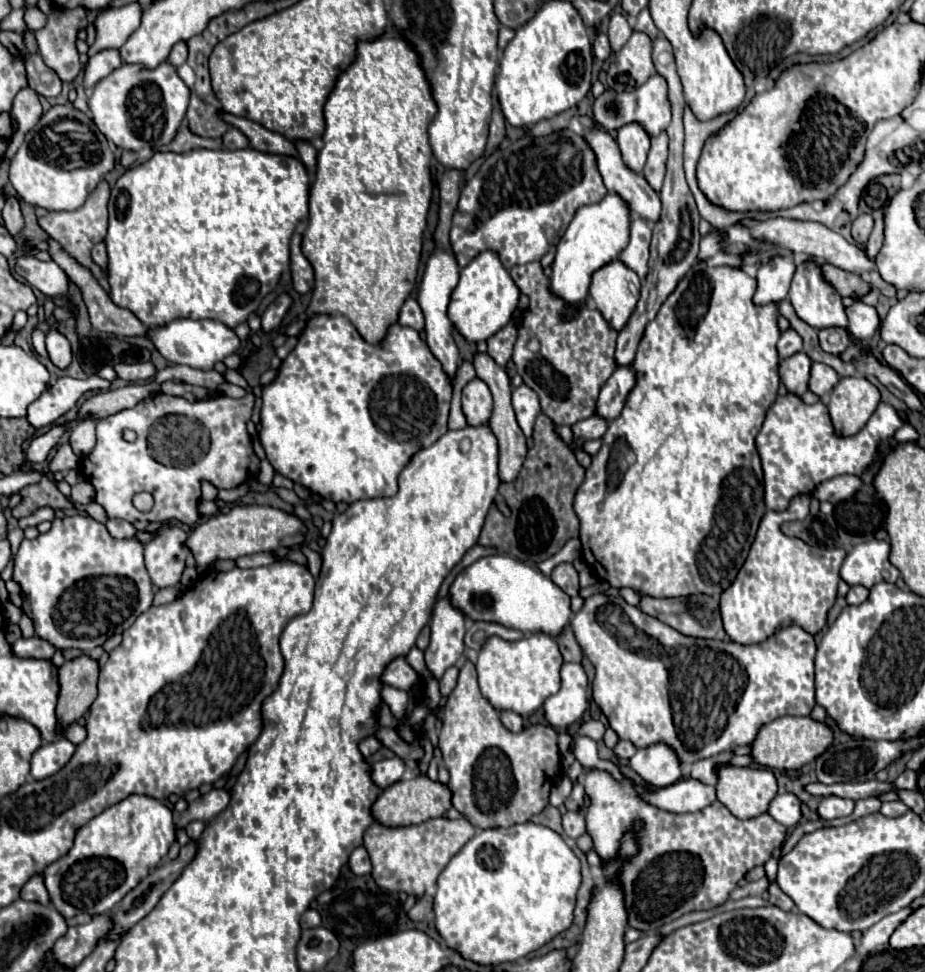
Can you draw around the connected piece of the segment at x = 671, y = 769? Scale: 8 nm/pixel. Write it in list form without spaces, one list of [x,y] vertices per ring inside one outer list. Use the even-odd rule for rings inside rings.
[[[664,742],[638,748],[638,752],[630,758],[630,766],[654,788],[666,788],[682,778],[682,764],[674,750],[670,750]]]

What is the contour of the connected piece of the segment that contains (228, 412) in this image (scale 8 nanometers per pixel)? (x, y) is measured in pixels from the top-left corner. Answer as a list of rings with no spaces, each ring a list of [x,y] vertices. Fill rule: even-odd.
[[[156,394],[150,400],[138,402],[130,410],[122,410],[108,418],[98,420],[96,424],[96,448],[82,460],[82,472],[96,488],[96,502],[104,506],[108,518],[120,518],[126,522],[138,520],[166,520],[176,518],[182,524],[194,526],[198,522],[198,502],[200,502],[200,484],[208,480],[216,488],[236,488],[252,474],[258,474],[260,460],[252,450],[250,434],[246,422],[252,416],[254,394],[246,394],[240,400],[228,396],[216,396],[210,400],[188,402],[184,398],[174,398],[168,394]],[[124,430],[134,430],[138,434],[136,442],[126,442],[122,438]],[[138,492],[150,492],[154,496],[154,508],[150,512],[138,512],[132,506],[132,498]]]

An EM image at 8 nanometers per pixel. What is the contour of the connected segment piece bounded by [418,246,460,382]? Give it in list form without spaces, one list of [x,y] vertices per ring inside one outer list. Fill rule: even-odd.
[[[442,246],[436,248],[436,252],[430,256],[430,260],[426,262],[426,270],[424,270],[424,278],[422,284],[418,288],[418,304],[424,312],[426,318],[426,344],[430,346],[430,352],[438,358],[438,362],[442,364],[444,374],[454,382],[456,378],[456,370],[458,370],[458,346],[452,338],[452,322],[448,320],[448,302],[450,302],[450,294],[458,284],[458,262],[452,254],[448,254]]]

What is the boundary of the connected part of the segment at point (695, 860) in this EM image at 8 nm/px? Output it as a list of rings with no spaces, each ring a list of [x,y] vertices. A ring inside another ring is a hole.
[[[598,768],[586,772],[584,792],[590,800],[584,816],[588,826],[588,836],[594,842],[594,850],[600,856],[602,866],[620,860],[620,870],[616,880],[622,886],[626,912],[628,912],[628,926],[640,930],[642,934],[652,934],[660,926],[678,920],[680,916],[692,910],[710,910],[724,904],[730,892],[736,888],[736,884],[746,876],[746,872],[752,870],[754,866],[762,866],[772,856],[772,852],[786,840],[786,828],[778,824],[770,814],[762,814],[750,820],[740,820],[722,802],[714,802],[694,814],[666,812],[652,804],[646,804],[638,796],[632,780],[628,778],[616,780],[610,772]],[[636,822],[642,824],[640,830],[634,832],[638,840],[638,854],[634,854],[634,858],[618,858],[622,838],[634,828]]]

